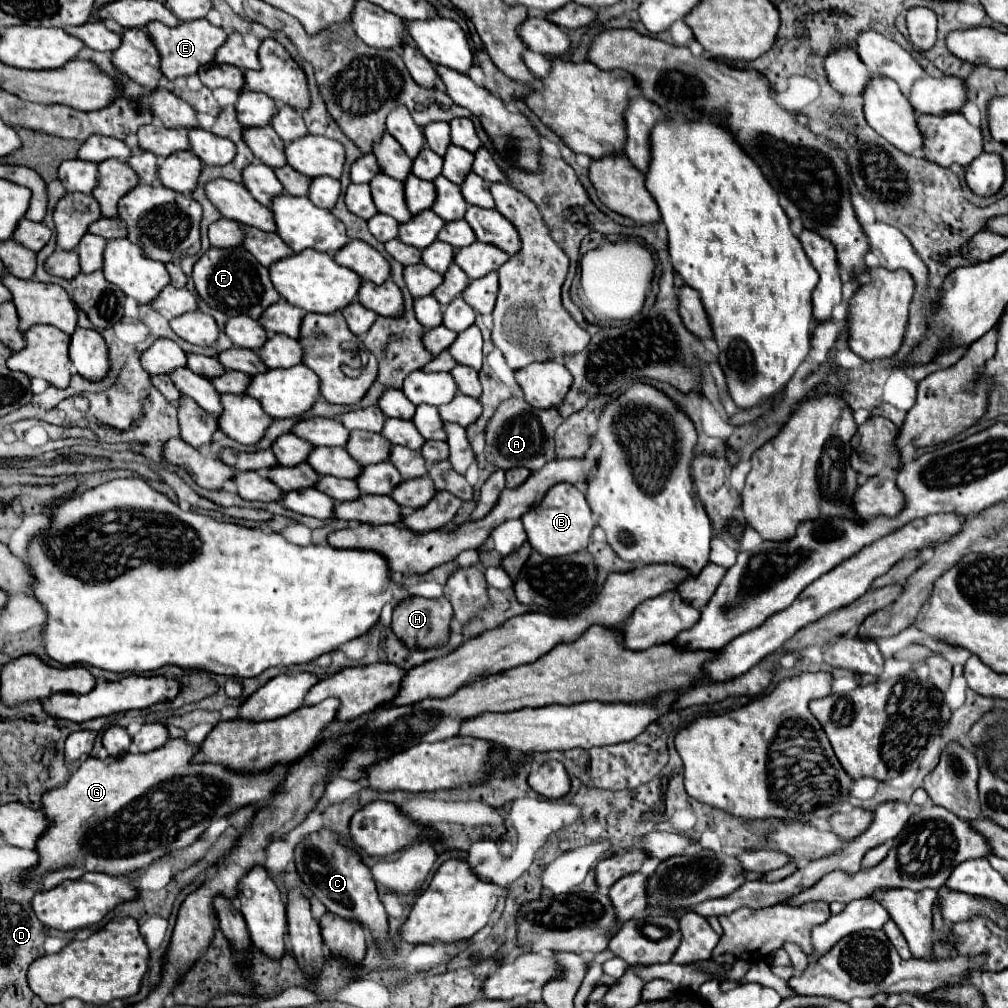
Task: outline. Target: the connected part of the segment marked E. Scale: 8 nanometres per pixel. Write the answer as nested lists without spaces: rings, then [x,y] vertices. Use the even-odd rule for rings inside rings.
[[[194,19],[188,23],[180,23],[178,27],[168,27],[164,23],[152,21],[148,25],[148,35],[152,37],[154,45],[158,47],[158,53],[162,57],[162,73],[166,75],[168,81],[174,81],[176,77],[186,77],[186,75],[196,75],[200,67],[212,65],[216,51],[224,45],[226,41],[226,31],[220,27],[214,27],[208,19]]]

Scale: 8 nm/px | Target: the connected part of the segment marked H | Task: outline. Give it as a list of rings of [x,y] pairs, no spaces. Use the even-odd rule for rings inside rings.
[[[408,597],[394,607],[392,615],[392,631],[402,639],[408,649],[430,649],[440,647],[448,639],[448,629],[452,621],[452,605],[446,597],[438,599],[424,599],[424,597]]]

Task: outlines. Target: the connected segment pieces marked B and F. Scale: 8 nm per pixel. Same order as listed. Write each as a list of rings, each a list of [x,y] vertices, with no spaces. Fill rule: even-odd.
[[[558,483],[552,489],[548,489],[542,503],[536,509],[522,515],[522,523],[532,549],[536,549],[546,557],[564,557],[564,555],[584,551],[588,547],[590,533],[594,529],[592,511],[584,495],[574,485],[568,483]]]
[[[212,247],[206,255],[198,259],[192,273],[194,285],[198,295],[214,309],[232,315],[248,315],[252,319],[258,319],[266,307],[276,303],[280,299],[278,291],[274,289],[270,281],[270,273],[266,267],[262,267],[254,255],[250,255],[244,247],[234,249],[216,249]]]

